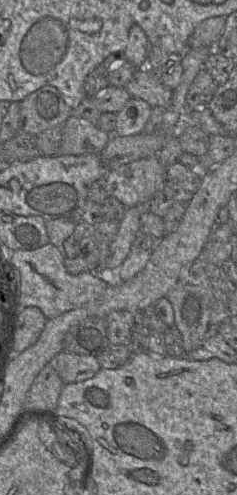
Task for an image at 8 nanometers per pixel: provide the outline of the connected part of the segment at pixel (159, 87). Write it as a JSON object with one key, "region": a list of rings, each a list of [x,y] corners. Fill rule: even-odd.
{"region":[[[146,67],[138,68],[125,88],[132,97],[146,101],[152,108],[171,106],[173,90],[162,83],[158,73]]]}

